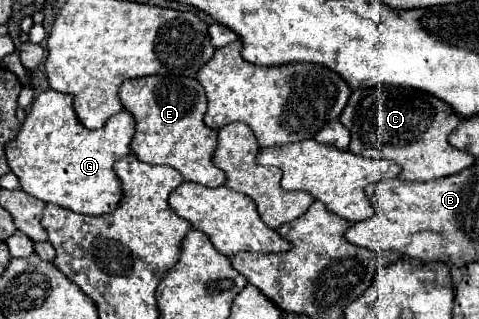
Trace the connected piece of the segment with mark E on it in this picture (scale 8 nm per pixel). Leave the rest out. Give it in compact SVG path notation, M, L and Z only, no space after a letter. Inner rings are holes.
M141 76L125 80L119 88L123 108L135 118L135 134L131 152L141 160L157 166L171 166L181 172L185 182L201 186L223 186L223 172L211 162L217 146L217 132L205 126L203 114L207 110L205 90L195 78L177 76Z

